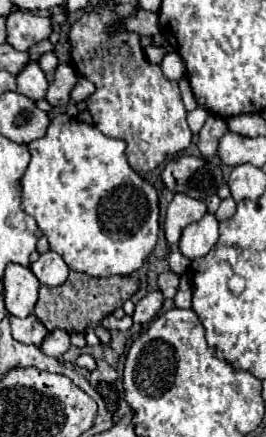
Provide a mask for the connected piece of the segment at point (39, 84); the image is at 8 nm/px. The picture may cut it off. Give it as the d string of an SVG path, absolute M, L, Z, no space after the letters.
M30 62L18 76L18 92L32 98L32 100L44 100L46 90L48 90L48 80L44 72L40 70L38 62Z

